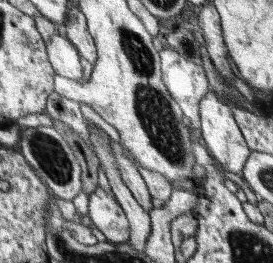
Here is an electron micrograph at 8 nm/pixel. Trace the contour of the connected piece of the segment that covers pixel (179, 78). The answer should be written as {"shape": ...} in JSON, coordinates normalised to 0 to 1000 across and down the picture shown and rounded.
{"shape":[[[590,167],[586,213],[601,270],[604,323],[634,376],[656,395],[685,449],[703,460],[714,498],[736,490],[729,395],[766,357],[769,312],[740,247],[696,240],[641,186]]]}

